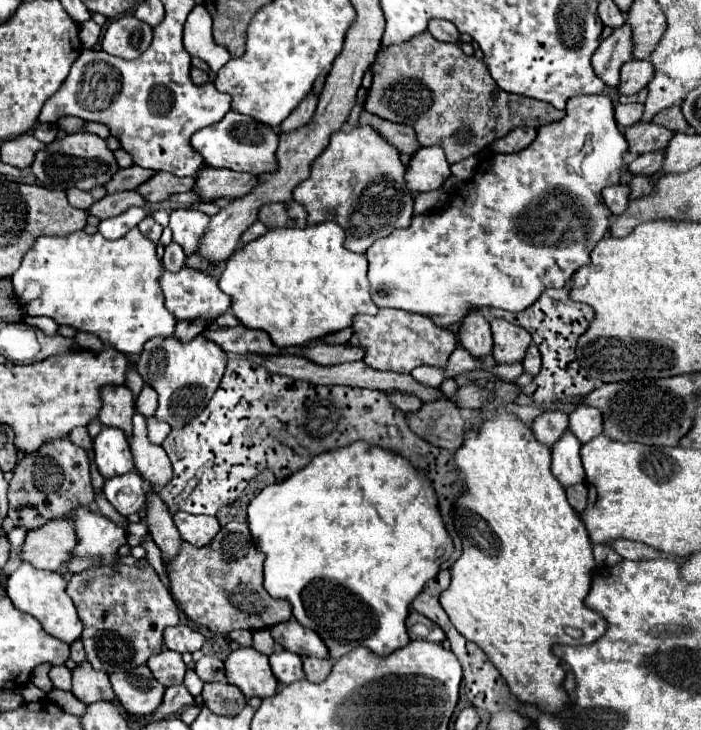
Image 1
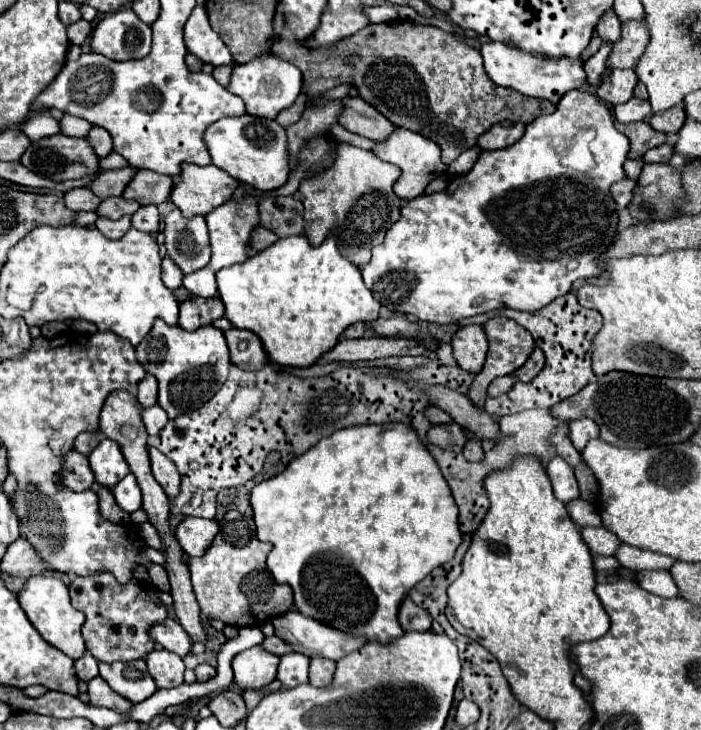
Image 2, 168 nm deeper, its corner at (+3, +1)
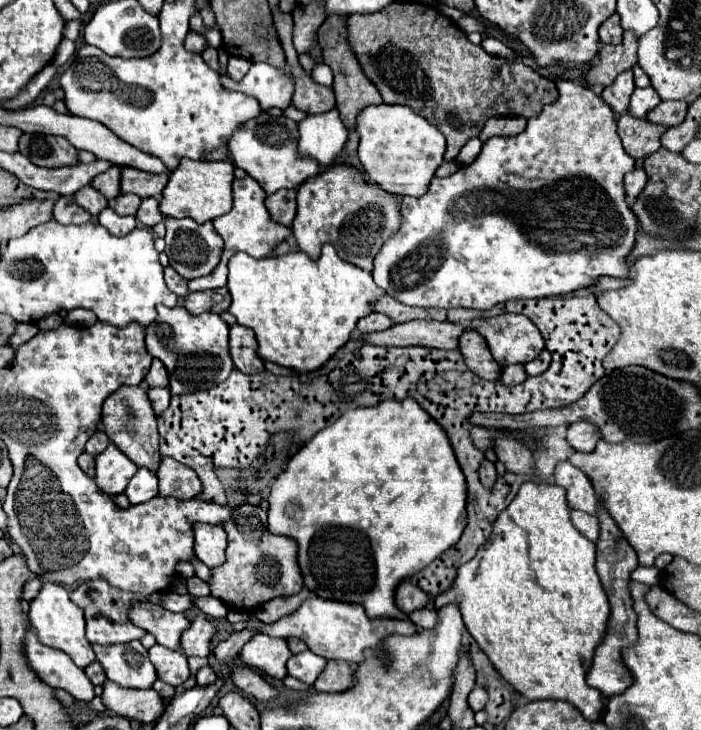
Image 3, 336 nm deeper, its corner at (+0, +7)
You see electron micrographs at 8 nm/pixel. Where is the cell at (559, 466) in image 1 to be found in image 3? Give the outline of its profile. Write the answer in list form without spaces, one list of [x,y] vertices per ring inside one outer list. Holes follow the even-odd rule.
[[[566,460],[566,462],[560,462],[556,466],[554,480],[558,486],[562,486],[566,490],[566,500],[568,500],[570,508],[596,516],[598,498],[596,498],[592,484],[586,480],[584,472],[580,472],[576,466],[572,466]]]

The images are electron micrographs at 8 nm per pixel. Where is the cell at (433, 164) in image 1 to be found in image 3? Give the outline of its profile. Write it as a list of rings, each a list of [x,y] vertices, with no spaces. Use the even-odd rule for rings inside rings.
[[[400,104],[366,106],[356,118],[356,132],[360,136],[358,158],[370,182],[382,186],[390,194],[422,196],[426,194],[436,168],[444,162],[446,140],[444,134],[412,108]]]

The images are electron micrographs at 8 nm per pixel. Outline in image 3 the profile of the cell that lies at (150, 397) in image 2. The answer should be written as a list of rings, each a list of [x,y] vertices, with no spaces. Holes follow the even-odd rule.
[[[154,360],[148,374],[146,374],[146,382],[150,388],[154,386],[168,386],[168,372],[166,366],[160,360]]]

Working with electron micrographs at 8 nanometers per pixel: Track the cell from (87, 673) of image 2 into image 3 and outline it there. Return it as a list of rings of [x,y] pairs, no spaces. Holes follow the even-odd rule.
[[[92,662],[84,672],[92,680],[92,684],[96,684],[96,686],[102,686],[106,682],[106,674],[104,674],[104,670],[102,670],[102,666],[98,662]]]

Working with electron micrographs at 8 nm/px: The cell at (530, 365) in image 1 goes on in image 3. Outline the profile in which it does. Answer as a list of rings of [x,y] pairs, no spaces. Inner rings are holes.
[[[542,350],[542,354],[540,354],[536,360],[524,364],[528,376],[538,376],[538,374],[542,374],[548,366],[550,366],[550,352],[548,352],[548,350]]]

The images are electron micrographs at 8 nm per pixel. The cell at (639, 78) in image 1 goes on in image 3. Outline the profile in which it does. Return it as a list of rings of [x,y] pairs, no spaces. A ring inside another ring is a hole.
[[[632,70],[618,74],[616,82],[610,84],[608,88],[604,88],[602,98],[608,102],[608,106],[616,112],[616,114],[626,114],[628,112],[628,104],[630,104],[630,96],[634,92],[634,80],[632,80]]]

